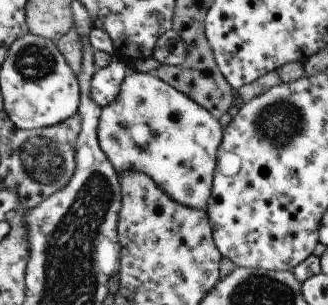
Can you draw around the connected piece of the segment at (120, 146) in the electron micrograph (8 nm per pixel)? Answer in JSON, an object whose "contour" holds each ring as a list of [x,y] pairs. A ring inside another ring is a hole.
{"contour":[[[129,71],[118,97],[101,109],[97,136],[118,175],[124,170],[144,172],[174,201],[205,209],[223,129],[209,111],[186,94],[152,74]]]}

